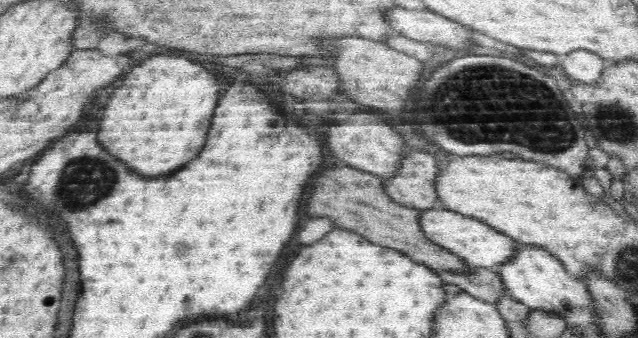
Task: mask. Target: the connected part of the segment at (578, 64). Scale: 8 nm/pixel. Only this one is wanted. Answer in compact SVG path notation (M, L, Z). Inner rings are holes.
M578 49L565 55L559 68L574 81L592 84L602 75L604 68L611 63L600 58L595 52Z

